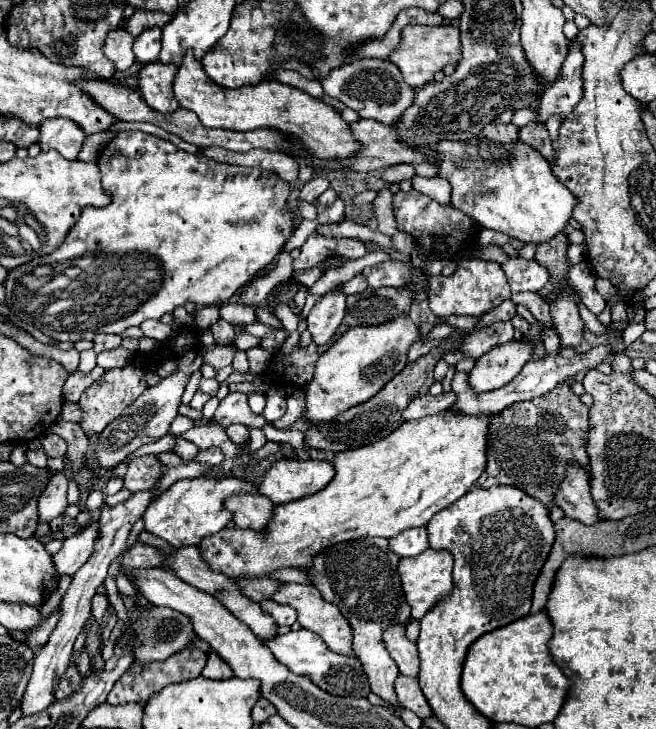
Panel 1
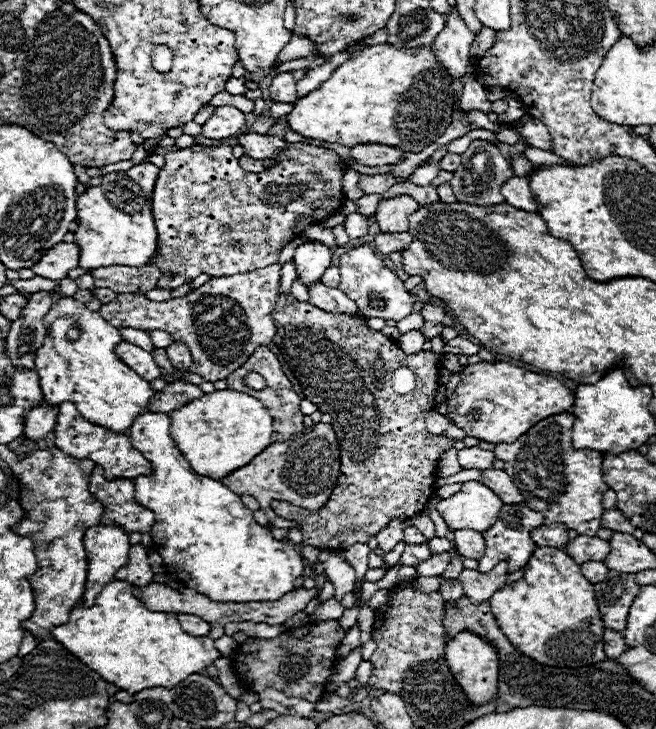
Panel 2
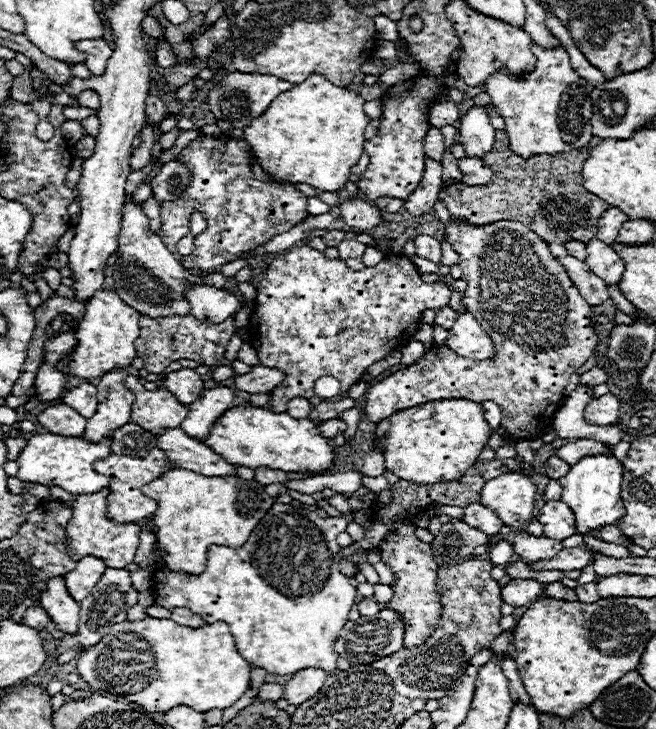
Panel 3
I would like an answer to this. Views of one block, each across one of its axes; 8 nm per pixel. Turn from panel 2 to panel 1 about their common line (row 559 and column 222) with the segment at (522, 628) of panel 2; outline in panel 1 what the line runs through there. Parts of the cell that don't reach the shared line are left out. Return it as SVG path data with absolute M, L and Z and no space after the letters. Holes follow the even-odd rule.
M452 408L444 410L444 414L404 422L392 434L388 434L386 438L370 446L340 452L334 458L334 468L336 468L334 480L324 490L308 498L276 506L274 518L264 534L256 534L252 530L242 530L242 528L234 528L234 530L226 528L210 538L204 538L200 542L200 550L206 562L210 564L210 568L226 574L228 578L240 578L248 574L266 576L272 570L278 570L282 566L304 568L312 562L312 556L320 552L320 548L344 540L354 540L362 536L394 538L402 530L426 526L436 512L444 510L446 506L462 498L468 492L468 488L486 470L488 422L492 422L492 414L484 418L472 418L466 414L456 414Z

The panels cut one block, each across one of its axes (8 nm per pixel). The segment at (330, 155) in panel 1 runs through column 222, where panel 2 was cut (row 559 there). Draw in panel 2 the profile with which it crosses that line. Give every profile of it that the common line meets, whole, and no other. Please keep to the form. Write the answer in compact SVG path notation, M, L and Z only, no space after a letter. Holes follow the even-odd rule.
M94 526L84 534L84 550L88 558L88 578L84 588L84 604L94 606L102 588L114 580L114 574L126 566L130 554L128 532L120 526Z

